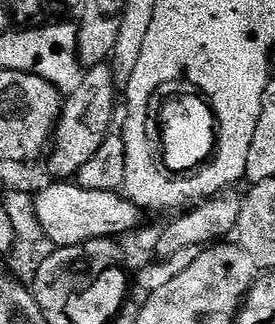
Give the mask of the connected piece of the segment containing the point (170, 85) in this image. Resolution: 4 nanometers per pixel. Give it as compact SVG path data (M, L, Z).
M178 74L170 80L158 82L146 102L144 136L146 146L156 148L158 154L152 160L154 168L198 168L198 178L218 158L222 124L216 122L216 110L212 100L194 100L188 74Z

